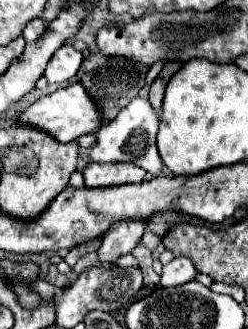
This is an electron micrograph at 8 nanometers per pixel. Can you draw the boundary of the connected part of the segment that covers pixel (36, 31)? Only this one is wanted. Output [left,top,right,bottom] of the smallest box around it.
[23,21,47,43]

